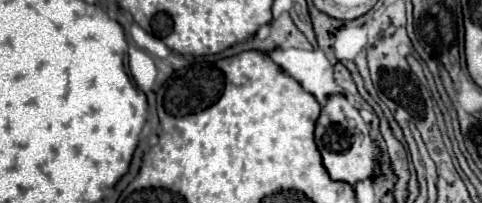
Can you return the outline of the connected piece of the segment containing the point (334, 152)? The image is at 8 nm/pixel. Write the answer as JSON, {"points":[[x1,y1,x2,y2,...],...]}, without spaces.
{"points":[[344,95,330,97,328,105,322,107,316,125,316,145,324,159,324,167,334,181,356,185,364,179,372,179,380,169,380,161,376,159,376,143,370,137,370,127,362,121,358,109,350,105]]}

